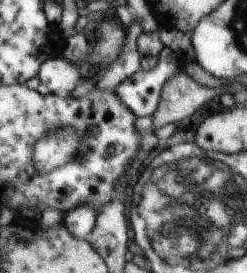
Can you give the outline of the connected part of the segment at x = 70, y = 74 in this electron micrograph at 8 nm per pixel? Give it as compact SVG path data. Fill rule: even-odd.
M55 56L41 65L37 76L50 93L65 96L79 84L80 70L77 64L63 56Z

